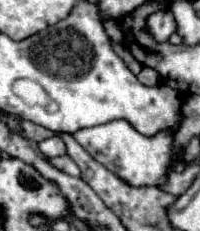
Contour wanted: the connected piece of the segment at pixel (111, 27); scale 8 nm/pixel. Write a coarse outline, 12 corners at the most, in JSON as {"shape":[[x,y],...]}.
{"shape":[[111,18],[103,20],[105,32],[111,40],[123,42],[117,22]]}

